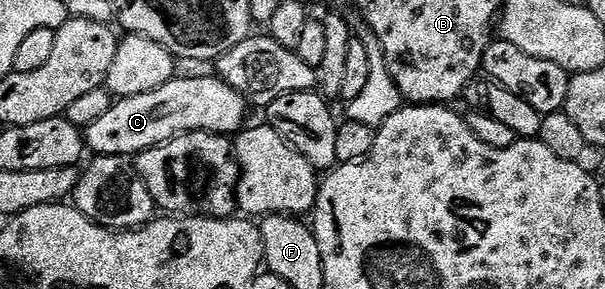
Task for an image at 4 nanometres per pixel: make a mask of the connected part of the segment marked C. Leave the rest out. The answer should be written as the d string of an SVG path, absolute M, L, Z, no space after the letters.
M216 75L210 77L174 76L163 87L143 95L114 100L101 118L83 130L90 154L99 157L128 157L147 151L181 133L220 133L233 135L246 124L245 96Z

